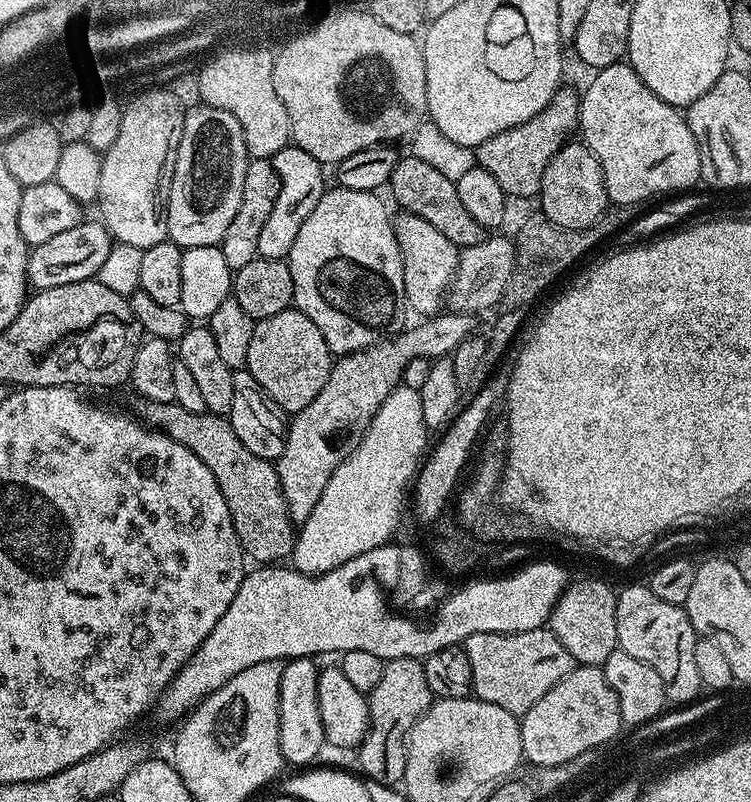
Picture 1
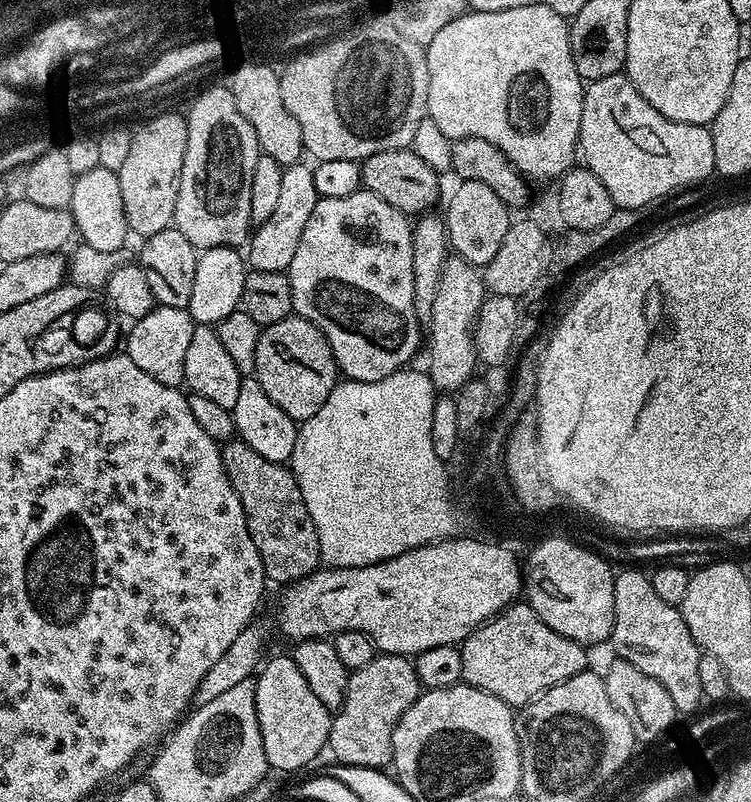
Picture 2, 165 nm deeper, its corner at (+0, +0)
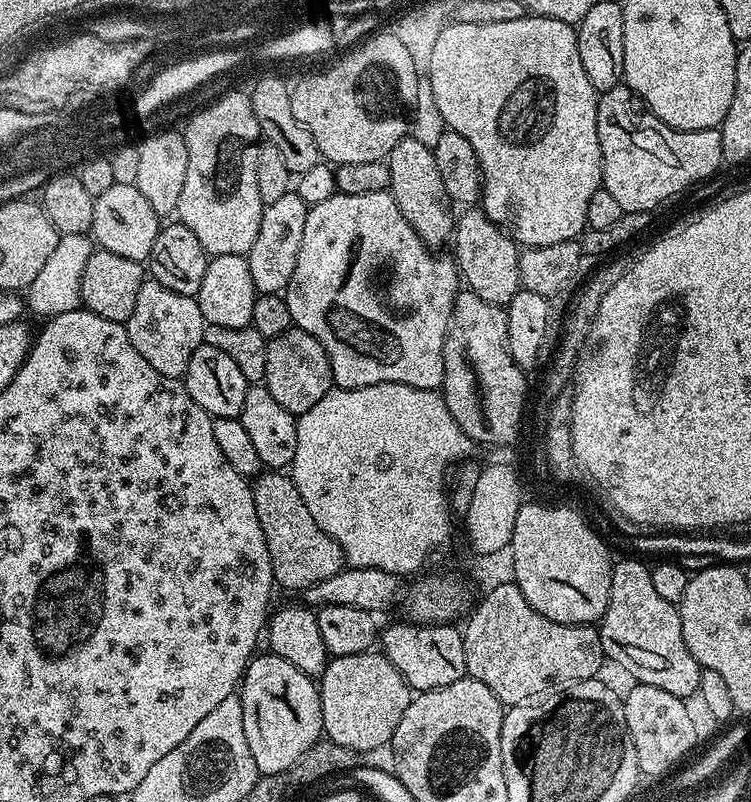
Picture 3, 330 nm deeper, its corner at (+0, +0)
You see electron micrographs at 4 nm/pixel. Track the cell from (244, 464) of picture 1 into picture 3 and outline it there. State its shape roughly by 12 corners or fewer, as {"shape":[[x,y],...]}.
{"shape":[[291,475],[251,481],[272,579],[300,594],[346,567]]}

